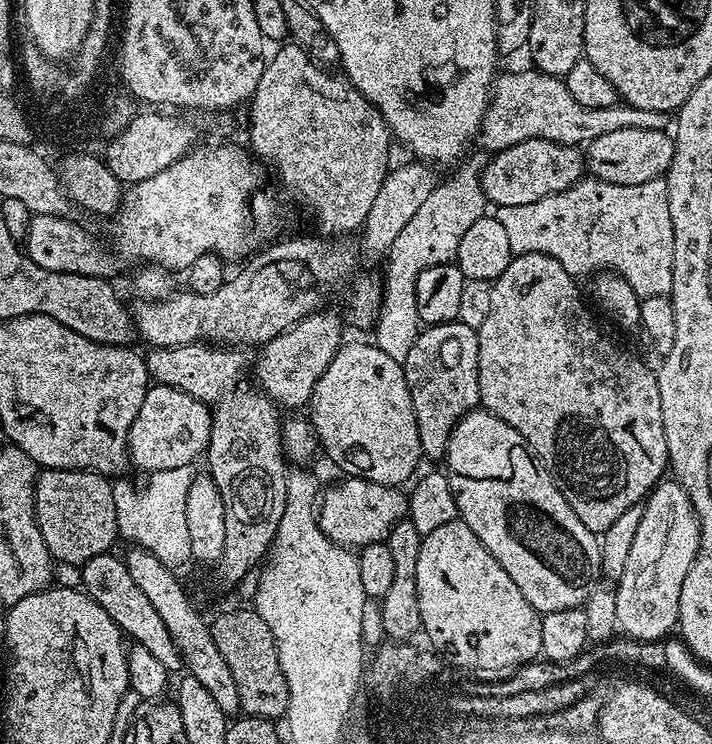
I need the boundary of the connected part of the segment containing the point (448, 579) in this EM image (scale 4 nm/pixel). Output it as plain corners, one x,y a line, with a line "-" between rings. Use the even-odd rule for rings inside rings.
457,518
446,522
446,526
430,530
430,534
421,539
414,575
418,586
418,610
423,635
428,635
429,642
450,663
469,668
472,674
496,674
535,661
540,656
541,613
536,612
534,606
526,602
526,598
522,598
522,590
514,586
510,574
502,570
498,558
494,558
494,554
490,554
490,550
478,542
478,534
474,534
474,530
470,530
464,520

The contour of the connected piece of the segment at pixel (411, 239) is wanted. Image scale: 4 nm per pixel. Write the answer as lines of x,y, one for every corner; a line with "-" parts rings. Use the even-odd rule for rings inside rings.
463,164
455,169
457,172
449,180
441,179
436,188
430,190
430,198
422,202
414,218
406,222
402,234
394,238
394,246
390,246
386,253
388,265
382,275
384,300
380,303
379,318
374,325
374,342
390,358
400,363
404,362
422,330
418,302
415,301
418,274
430,266
453,263
458,254
458,242
462,242
462,234
466,234
466,230
470,230
470,226
474,226
474,222
478,222
478,218
486,212
486,201
480,185
481,169
472,164

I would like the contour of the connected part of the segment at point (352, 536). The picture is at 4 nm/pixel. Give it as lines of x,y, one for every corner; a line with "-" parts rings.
349,476
341,479
341,484
333,488
325,487
318,500
318,519
320,528
327,534
335,544
341,544
343,548
359,550
368,544
378,544
387,541
392,527
398,521
405,519
408,515
408,496
399,487
391,484
379,484
363,480
357,476

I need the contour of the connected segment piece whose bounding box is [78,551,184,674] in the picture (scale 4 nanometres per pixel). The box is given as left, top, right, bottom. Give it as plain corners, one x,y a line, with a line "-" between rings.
115,551
103,552
98,554
98,558
90,558
85,564
79,565
79,587
91,600
98,602
98,606
102,606
106,614
110,614
112,621
129,641
146,646
146,650
150,650
150,654
154,654
154,658
158,658
158,662
162,662
169,673
179,673
184,668
184,660
180,657
178,646
170,638
170,630
166,630
166,622
162,622
158,610
154,610
150,598
142,594
138,582
134,582
134,577
130,575
130,570
126,570
123,559
116,555

